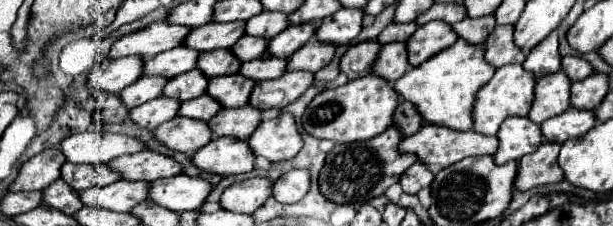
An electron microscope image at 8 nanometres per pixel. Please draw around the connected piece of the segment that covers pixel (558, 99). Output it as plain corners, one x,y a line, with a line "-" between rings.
563,71
541,75
535,85
535,99
529,111
529,119
541,125
545,119
561,115
569,109
569,79

